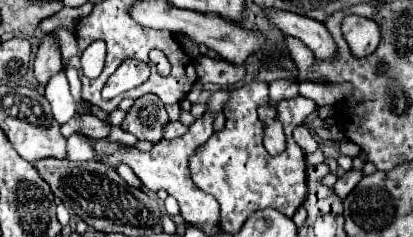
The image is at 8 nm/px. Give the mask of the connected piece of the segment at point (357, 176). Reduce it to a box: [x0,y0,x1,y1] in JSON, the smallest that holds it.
[334,171,362,199]

